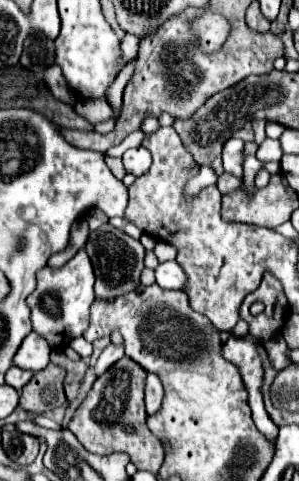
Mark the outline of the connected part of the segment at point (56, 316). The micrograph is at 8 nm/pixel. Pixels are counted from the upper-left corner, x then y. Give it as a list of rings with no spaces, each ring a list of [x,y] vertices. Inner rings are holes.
[[[80,249],[64,267],[50,269],[44,267],[38,271],[38,287],[26,299],[32,311],[32,327],[40,333],[50,347],[60,349],[68,341],[80,337],[90,321],[90,305],[94,301],[94,269],[84,249]]]

